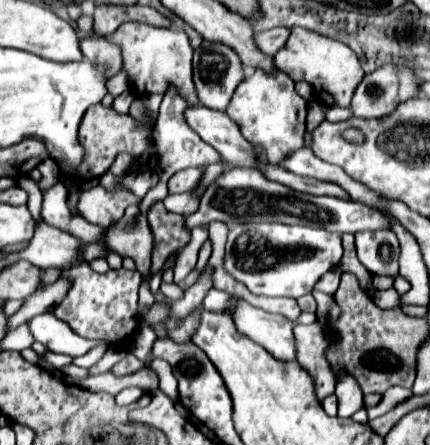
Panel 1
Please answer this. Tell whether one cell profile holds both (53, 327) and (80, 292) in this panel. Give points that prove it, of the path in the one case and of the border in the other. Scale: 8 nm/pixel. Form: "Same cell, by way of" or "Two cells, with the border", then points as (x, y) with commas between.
Two cells, with the border (53, 311), (60, 320), (65, 320), (78, 336), (101, 343)

